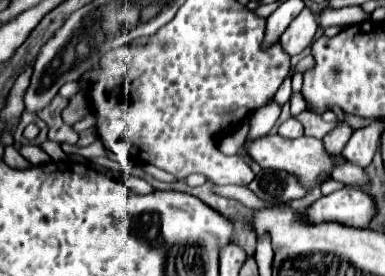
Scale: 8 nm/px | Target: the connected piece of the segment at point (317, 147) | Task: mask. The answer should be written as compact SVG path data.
M278 133L274 135L264 135L258 139L248 139L242 145L242 153L248 155L254 163L258 163L262 169L278 169L278 171L288 171L292 175L296 175L300 179L300 183L308 189L318 187L318 175L324 171L332 171L338 163L342 163L344 159L338 157L330 157L324 151L324 145L320 139L314 137L298 137L298 139L284 139Z

